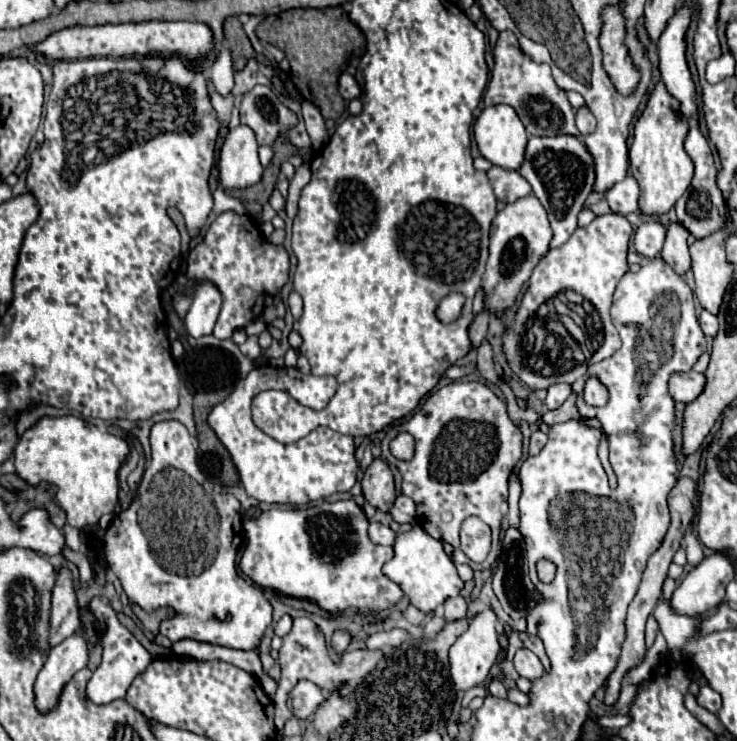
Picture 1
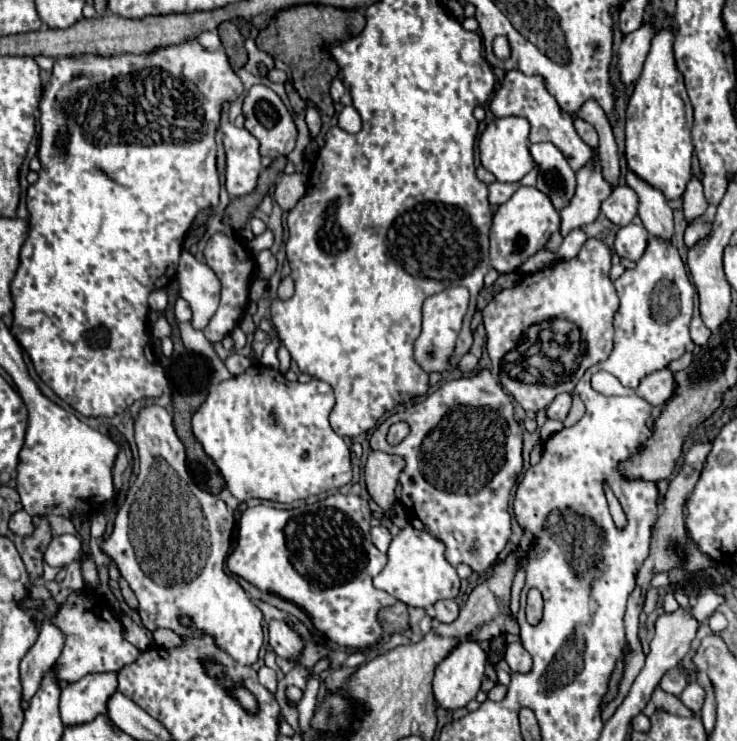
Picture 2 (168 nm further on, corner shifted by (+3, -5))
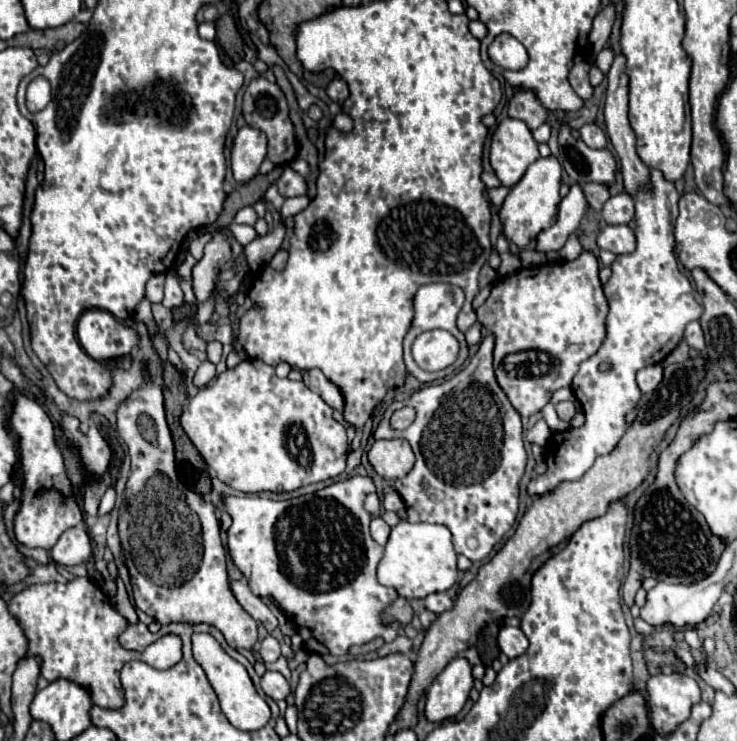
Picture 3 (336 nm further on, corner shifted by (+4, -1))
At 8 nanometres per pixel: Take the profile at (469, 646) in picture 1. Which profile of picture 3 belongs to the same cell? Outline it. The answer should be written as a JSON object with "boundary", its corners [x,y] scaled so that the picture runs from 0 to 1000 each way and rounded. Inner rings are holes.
{"boundary":[[[617,887],[609,892],[579,933],[577,968],[588,976],[617,968],[634,949],[642,919],[639,895],[631,887]]]}

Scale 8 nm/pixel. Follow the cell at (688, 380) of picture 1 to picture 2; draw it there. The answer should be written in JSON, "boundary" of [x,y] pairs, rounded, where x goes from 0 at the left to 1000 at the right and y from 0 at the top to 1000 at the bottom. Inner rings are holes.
{"boundary":[[[896,498],[885,506],[877,506],[860,530],[885,547],[901,547],[915,533],[915,525],[917,525],[917,514],[912,501]]]}

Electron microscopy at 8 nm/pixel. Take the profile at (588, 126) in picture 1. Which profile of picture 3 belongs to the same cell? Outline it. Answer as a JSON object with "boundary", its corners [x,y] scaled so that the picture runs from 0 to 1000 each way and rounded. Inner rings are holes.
{"boundary":[[[794,166],[786,174],[786,182],[788,182],[788,188],[802,201],[821,201],[824,198],[824,182],[821,182],[821,177],[813,169],[807,169],[807,166]]]}

